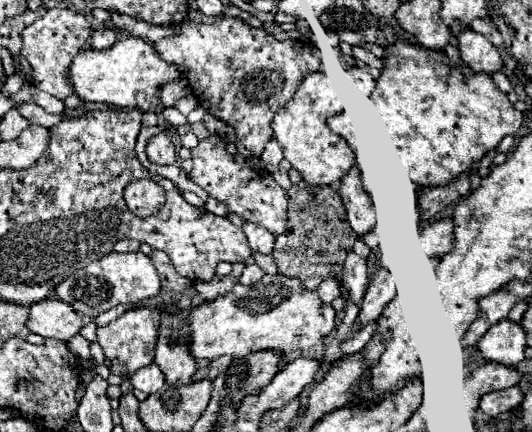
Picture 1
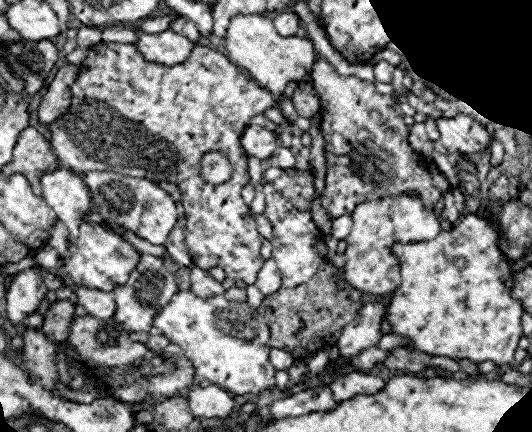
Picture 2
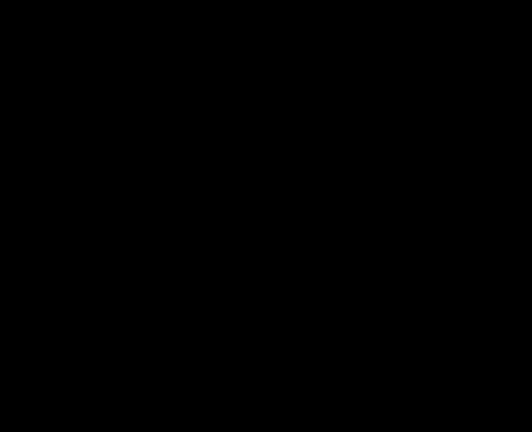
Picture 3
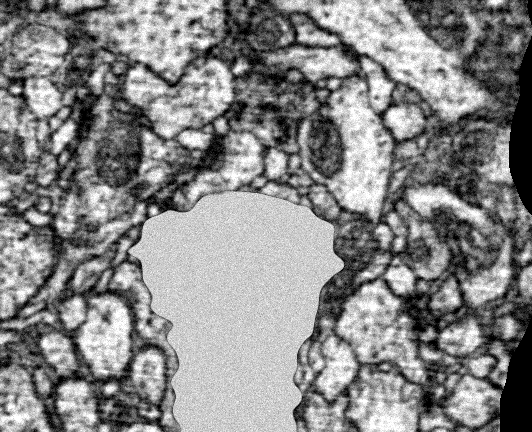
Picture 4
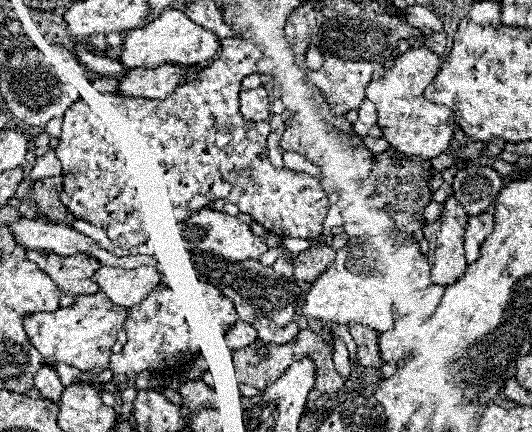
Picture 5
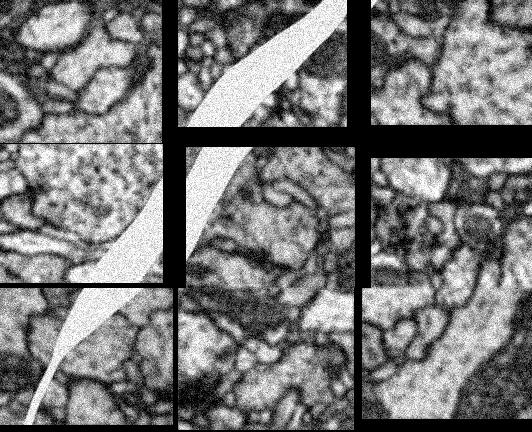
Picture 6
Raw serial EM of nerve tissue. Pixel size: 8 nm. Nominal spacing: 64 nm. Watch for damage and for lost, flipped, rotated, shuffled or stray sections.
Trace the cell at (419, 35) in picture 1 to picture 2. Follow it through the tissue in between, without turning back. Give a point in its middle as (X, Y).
(520, 224)

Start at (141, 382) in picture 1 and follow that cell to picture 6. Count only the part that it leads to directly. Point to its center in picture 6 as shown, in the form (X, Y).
(244, 361)

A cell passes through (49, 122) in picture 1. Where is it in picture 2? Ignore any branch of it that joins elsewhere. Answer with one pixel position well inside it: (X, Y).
(183, 26)

